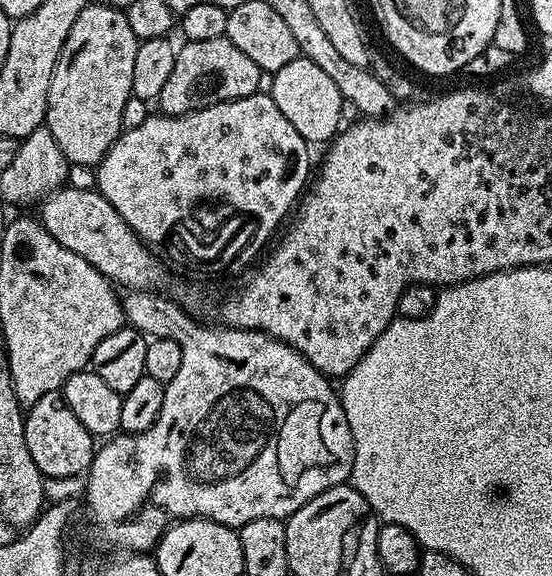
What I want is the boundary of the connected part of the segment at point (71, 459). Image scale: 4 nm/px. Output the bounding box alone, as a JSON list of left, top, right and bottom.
[25,393,95,478]

